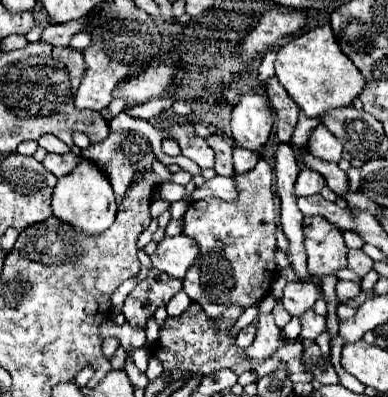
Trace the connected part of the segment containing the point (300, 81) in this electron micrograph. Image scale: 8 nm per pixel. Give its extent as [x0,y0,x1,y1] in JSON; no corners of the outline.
[275,24,367,118]

